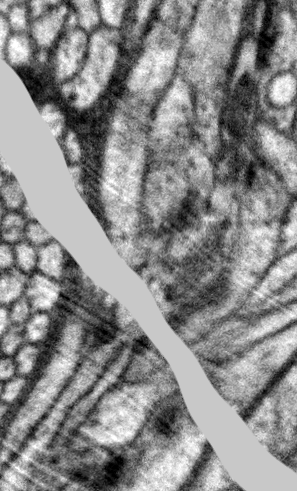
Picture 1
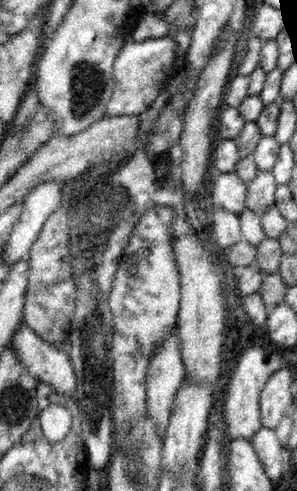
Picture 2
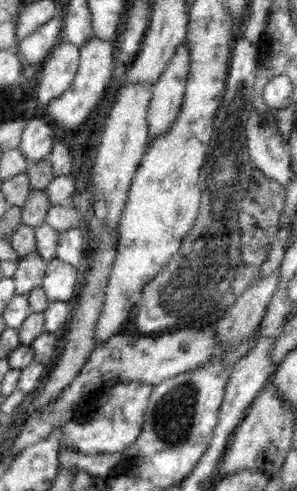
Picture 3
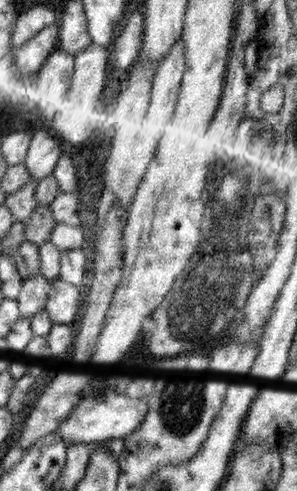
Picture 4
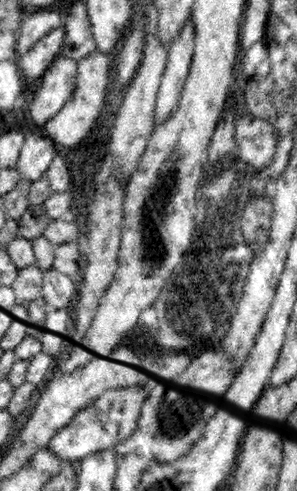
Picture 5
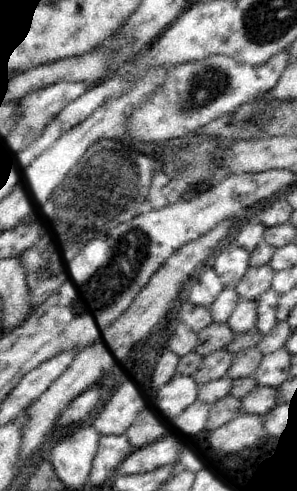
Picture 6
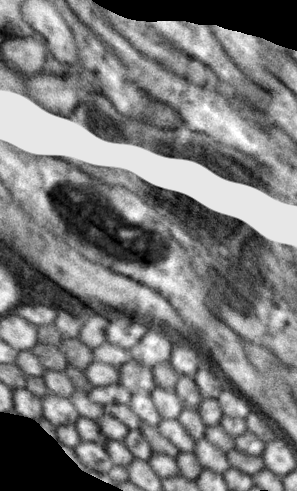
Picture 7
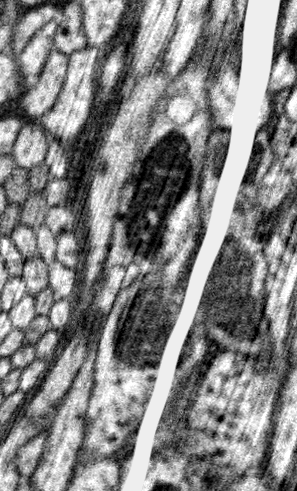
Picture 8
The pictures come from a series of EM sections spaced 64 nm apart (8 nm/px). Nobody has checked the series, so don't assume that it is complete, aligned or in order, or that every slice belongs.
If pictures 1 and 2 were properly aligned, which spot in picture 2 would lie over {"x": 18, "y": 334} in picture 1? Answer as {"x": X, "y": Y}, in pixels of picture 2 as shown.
{"x": 244, "y": 146}

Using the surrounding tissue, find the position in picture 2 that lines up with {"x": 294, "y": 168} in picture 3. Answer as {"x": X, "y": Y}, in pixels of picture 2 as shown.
{"x": 23, "y": 353}

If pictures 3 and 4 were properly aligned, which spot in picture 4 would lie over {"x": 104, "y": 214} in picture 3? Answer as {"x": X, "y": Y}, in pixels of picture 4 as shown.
{"x": 106, "y": 233}

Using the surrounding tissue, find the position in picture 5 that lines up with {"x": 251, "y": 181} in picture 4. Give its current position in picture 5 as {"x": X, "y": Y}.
{"x": 242, "y": 180}

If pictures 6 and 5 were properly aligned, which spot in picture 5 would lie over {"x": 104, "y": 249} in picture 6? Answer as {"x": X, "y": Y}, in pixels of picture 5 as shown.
{"x": 176, "y": 240}

